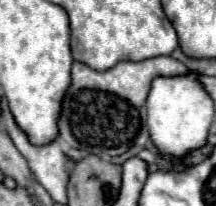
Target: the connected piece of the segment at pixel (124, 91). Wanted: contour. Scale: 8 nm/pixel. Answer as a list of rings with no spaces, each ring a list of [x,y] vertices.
[[[157,56],[141,62],[119,62],[117,66],[103,72],[93,70],[83,62],[73,62],[71,86],[65,92],[57,122],[59,138],[85,154],[95,154],[101,158],[127,152],[143,126],[145,100],[151,80],[155,76],[175,76],[185,72],[189,72],[187,66],[173,60],[171,56]]]

